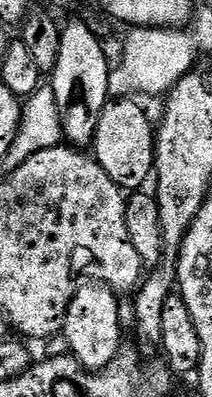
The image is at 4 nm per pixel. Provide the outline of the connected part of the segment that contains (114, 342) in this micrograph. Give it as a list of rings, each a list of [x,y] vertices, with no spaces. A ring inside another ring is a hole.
[[[84,284],[84,287],[77,289],[72,295],[68,311],[64,313],[62,323],[62,335],[69,341],[71,357],[76,358],[86,369],[93,372],[103,372],[108,365],[115,360],[116,355],[122,349],[120,343],[120,302],[117,291],[110,289],[103,284]]]

